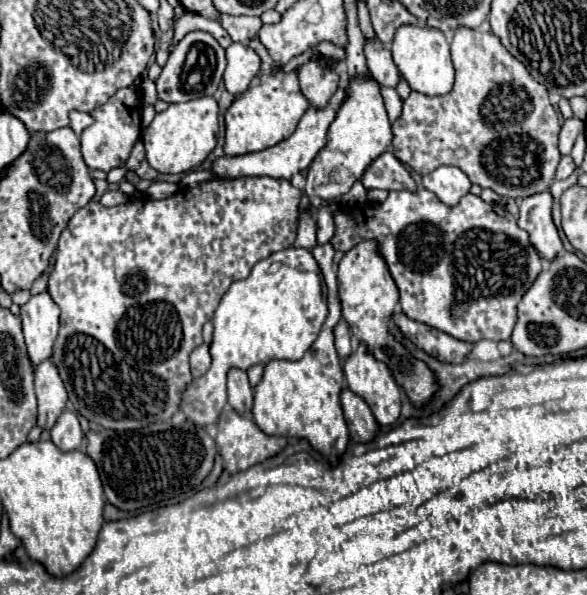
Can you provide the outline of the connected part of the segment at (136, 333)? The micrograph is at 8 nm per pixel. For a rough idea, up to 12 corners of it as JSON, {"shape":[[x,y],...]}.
{"shape":[[216,178],[88,202],[52,362],[88,422],[170,420],[230,284],[302,190]]}

